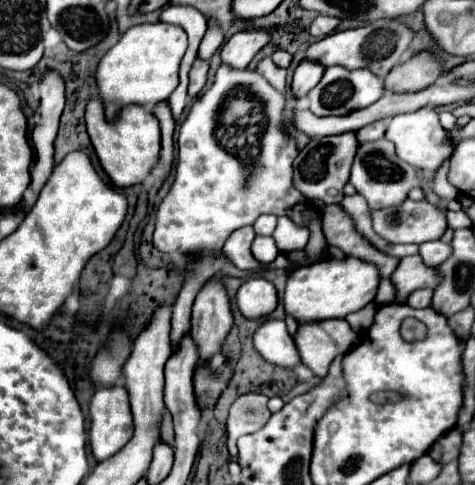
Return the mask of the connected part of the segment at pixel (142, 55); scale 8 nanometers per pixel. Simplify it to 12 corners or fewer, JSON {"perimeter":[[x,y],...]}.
{"perimeter":[[129,27],[97,69],[107,117],[167,99],[187,33]]}

